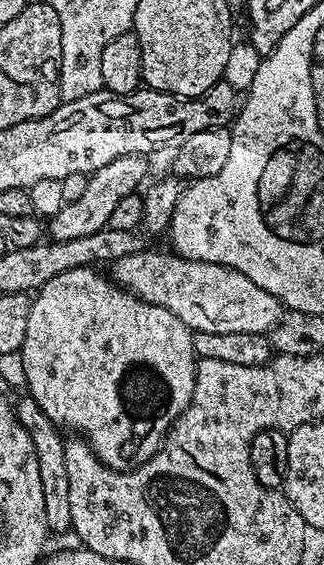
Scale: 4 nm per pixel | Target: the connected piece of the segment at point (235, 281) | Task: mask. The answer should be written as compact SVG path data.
M142 249L127 257L114 259L111 264L112 282L122 287L124 291L128 291L130 295L134 295L136 299L142 299L151 305L159 305L175 313L175 317L179 317L179 321L183 321L183 325L187 325L194 333L202 331L203 333L259 333L263 335L272 331L273 326L281 320L283 304L271 293L267 293L267 289L259 289L259 285L255 285L251 277L243 277L243 273L239 273L234 267L224 267L207 261L191 261L181 258L176 253L168 254Z

